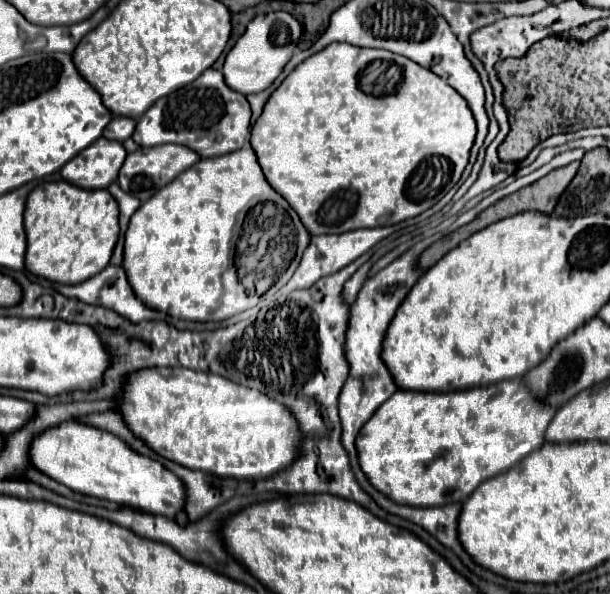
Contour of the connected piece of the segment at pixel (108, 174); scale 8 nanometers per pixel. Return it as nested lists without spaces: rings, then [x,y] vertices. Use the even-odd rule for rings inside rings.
[[[99,138],[87,146],[87,150],[81,150],[71,162],[67,162],[67,166],[63,166],[61,178],[87,190],[107,188],[111,182],[115,182],[125,156],[127,152],[119,142]]]

